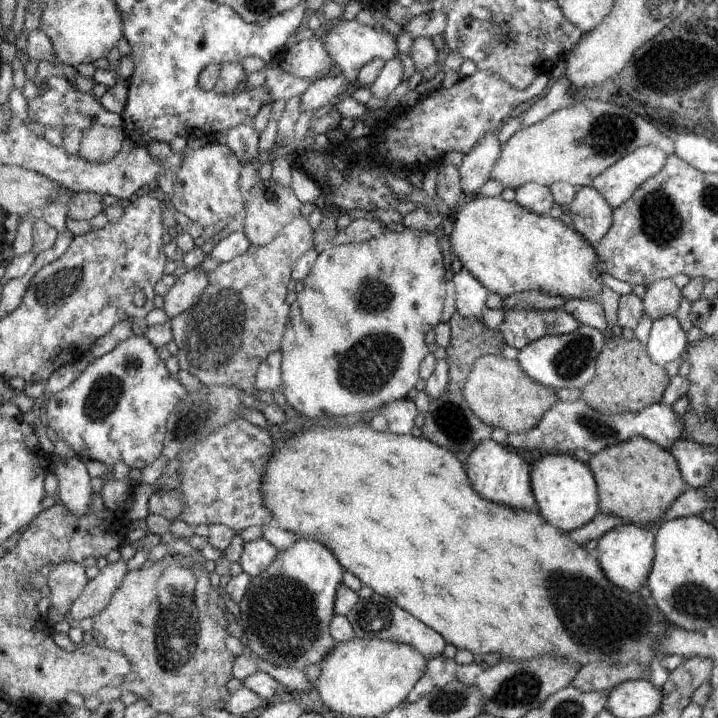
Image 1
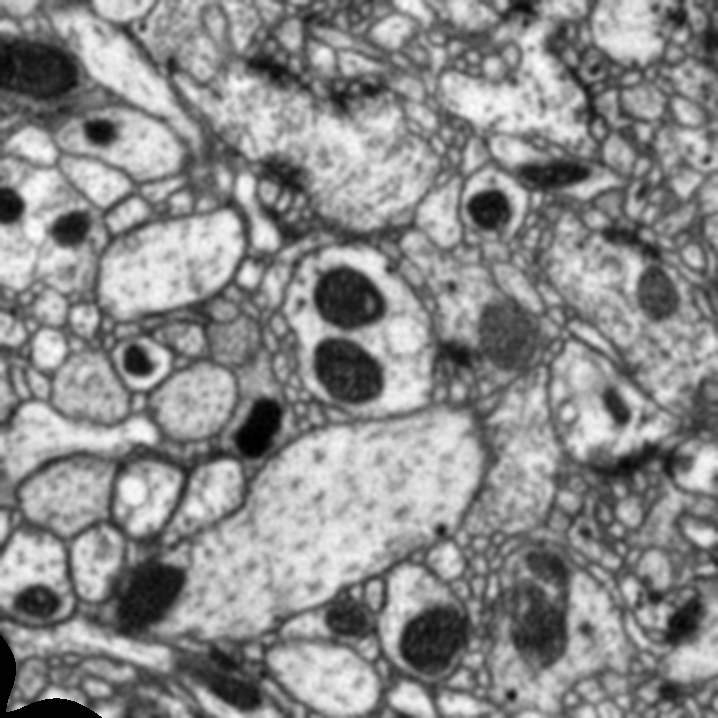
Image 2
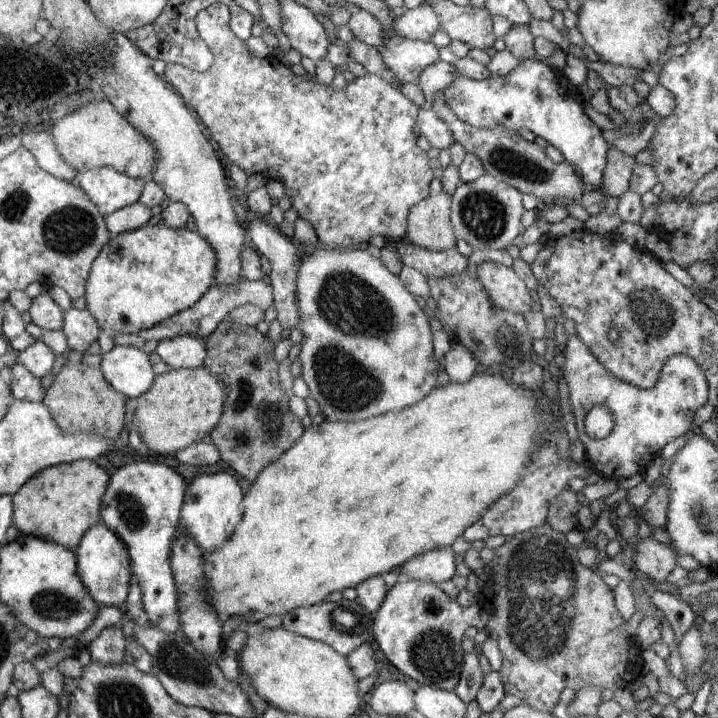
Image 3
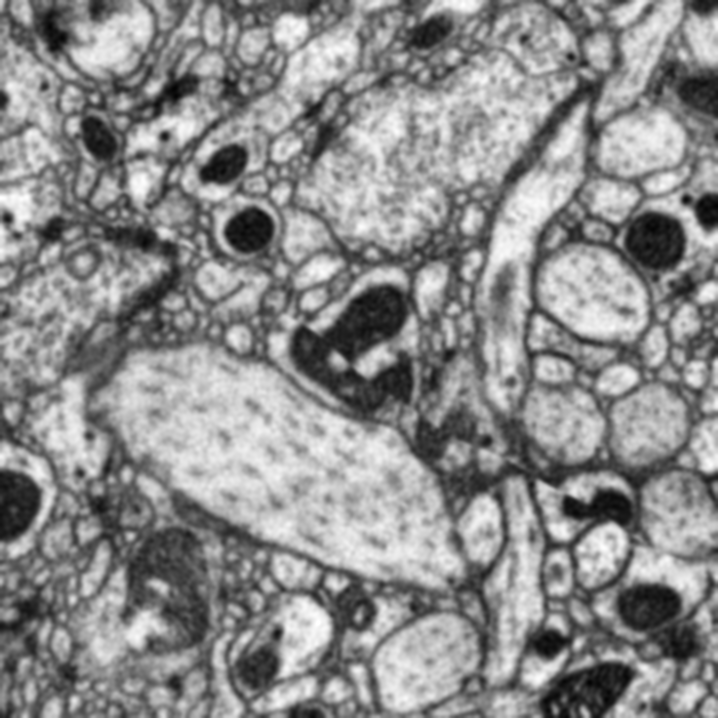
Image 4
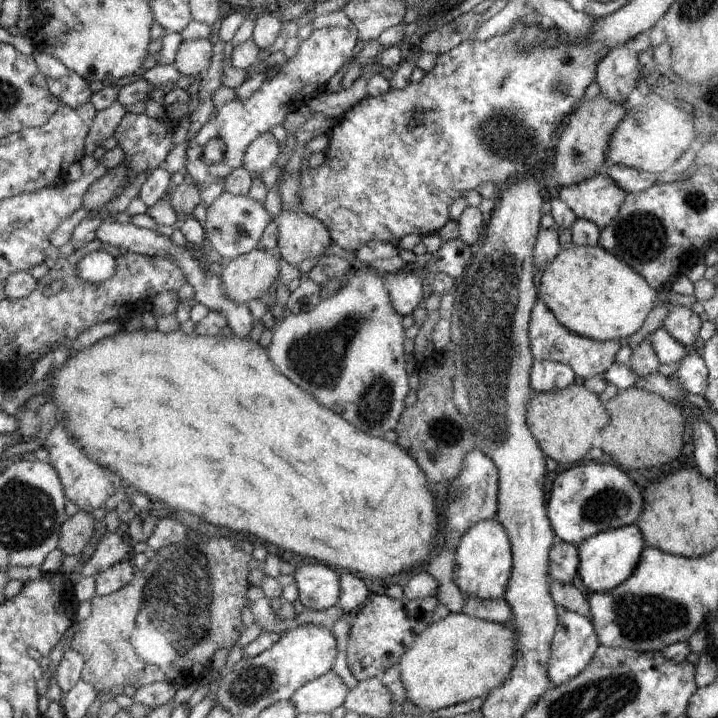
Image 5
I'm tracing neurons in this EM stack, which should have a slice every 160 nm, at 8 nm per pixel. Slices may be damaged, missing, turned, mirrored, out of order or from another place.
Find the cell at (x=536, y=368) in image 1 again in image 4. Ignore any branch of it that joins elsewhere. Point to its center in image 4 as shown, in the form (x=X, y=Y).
(x=612, y=382)

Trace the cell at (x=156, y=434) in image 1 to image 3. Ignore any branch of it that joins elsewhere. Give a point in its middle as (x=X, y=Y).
(x=645, y=419)

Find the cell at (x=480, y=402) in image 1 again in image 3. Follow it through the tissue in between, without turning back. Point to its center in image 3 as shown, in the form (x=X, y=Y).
(x=181, y=408)

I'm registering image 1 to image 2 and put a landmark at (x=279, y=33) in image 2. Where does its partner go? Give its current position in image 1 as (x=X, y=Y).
(x=438, y=33)

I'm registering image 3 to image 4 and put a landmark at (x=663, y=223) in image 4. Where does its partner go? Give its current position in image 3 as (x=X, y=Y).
(x=64, y=216)

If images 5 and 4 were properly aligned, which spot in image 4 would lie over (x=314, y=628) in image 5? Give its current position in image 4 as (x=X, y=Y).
(x=304, y=621)

